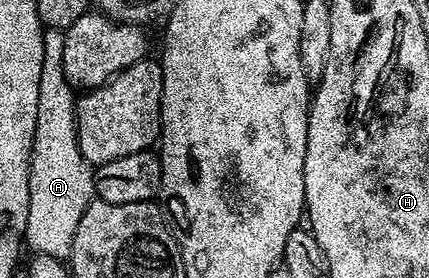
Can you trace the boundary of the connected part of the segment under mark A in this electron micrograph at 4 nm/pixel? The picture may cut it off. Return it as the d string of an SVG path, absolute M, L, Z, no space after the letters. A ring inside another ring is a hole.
M61 30L45 32L43 74L39 78L39 114L35 118L35 138L29 152L29 209L23 244L30 253L51 254L51 258L68 261L79 218L83 218L83 210L87 210L95 198L95 168L79 150L75 89L63 74L64 37Z

